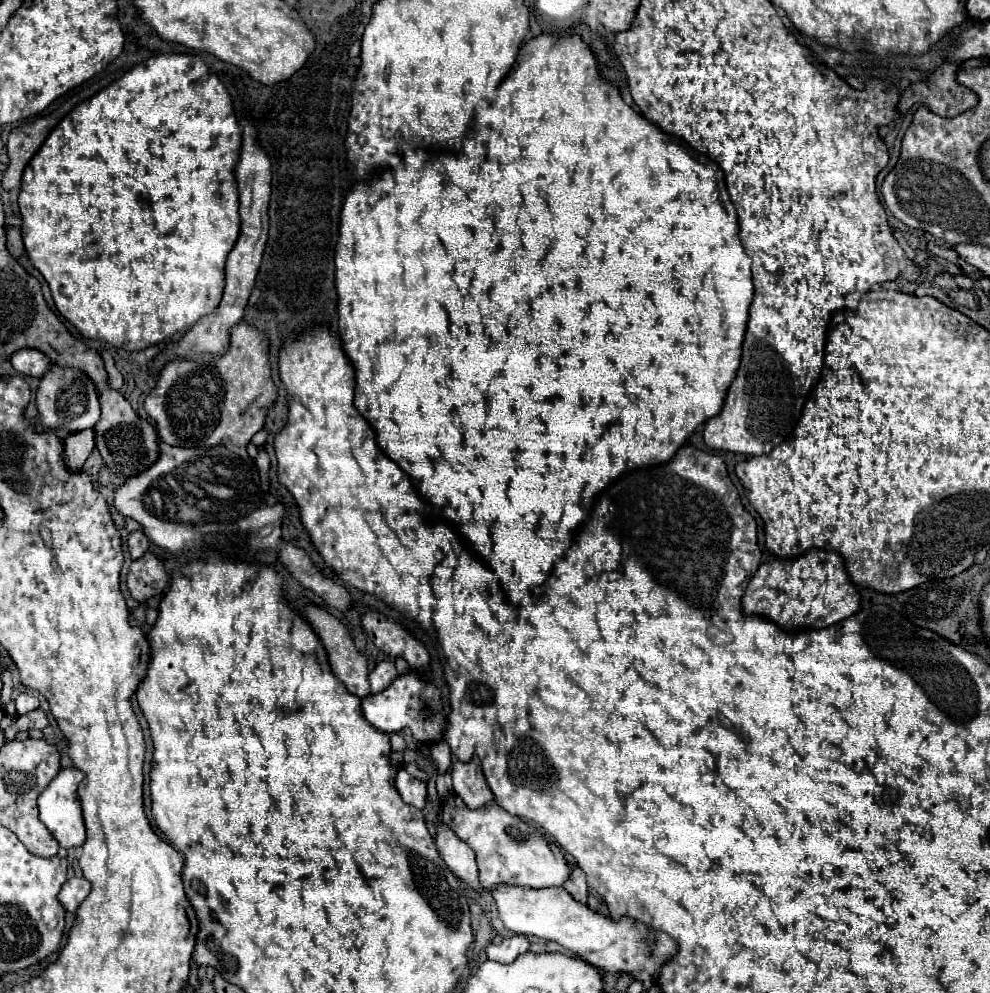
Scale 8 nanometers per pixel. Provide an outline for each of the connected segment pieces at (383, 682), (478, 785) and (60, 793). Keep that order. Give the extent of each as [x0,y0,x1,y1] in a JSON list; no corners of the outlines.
[[369,660,397,694],[451,756,493,810],[39,768,85,848]]

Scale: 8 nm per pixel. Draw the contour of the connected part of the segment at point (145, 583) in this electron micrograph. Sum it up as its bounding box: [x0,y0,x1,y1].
[127,552,167,602]

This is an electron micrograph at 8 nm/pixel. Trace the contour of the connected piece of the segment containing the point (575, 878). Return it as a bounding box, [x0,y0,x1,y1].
[563,868,587,902]

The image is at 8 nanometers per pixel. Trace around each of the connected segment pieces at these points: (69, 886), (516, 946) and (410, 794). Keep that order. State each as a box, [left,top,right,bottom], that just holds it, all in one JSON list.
[[59,878,91,912],[487,936,529,962],[395,768,427,810]]

